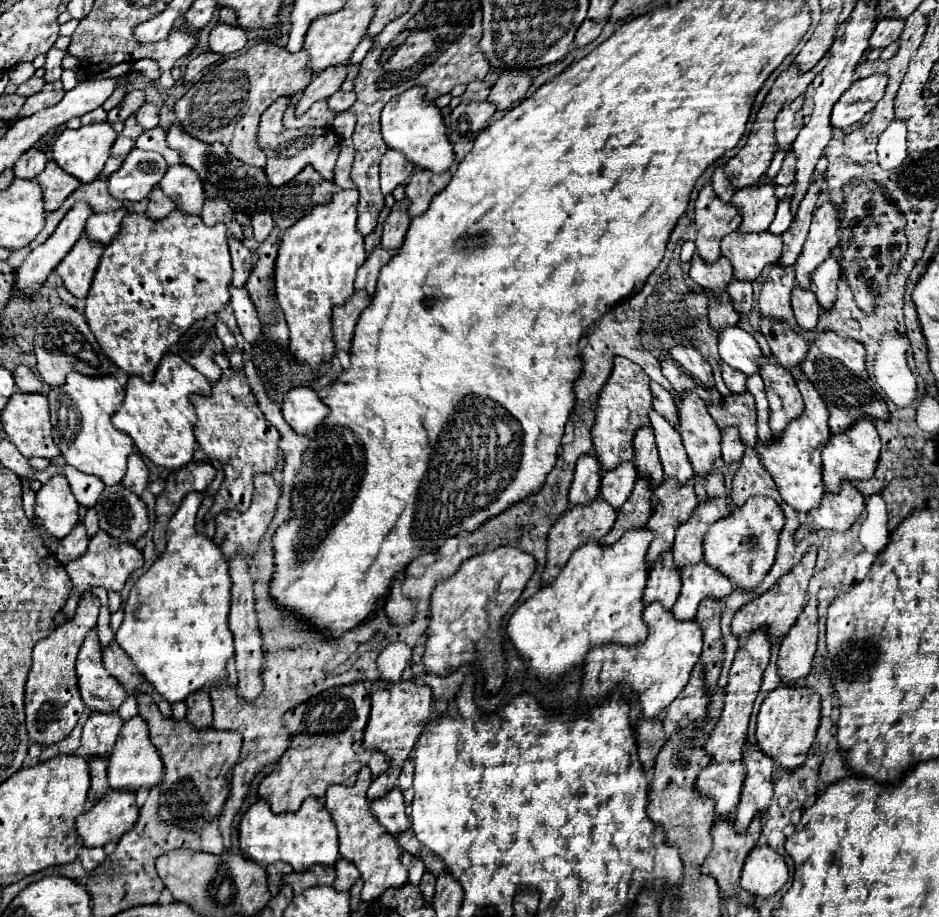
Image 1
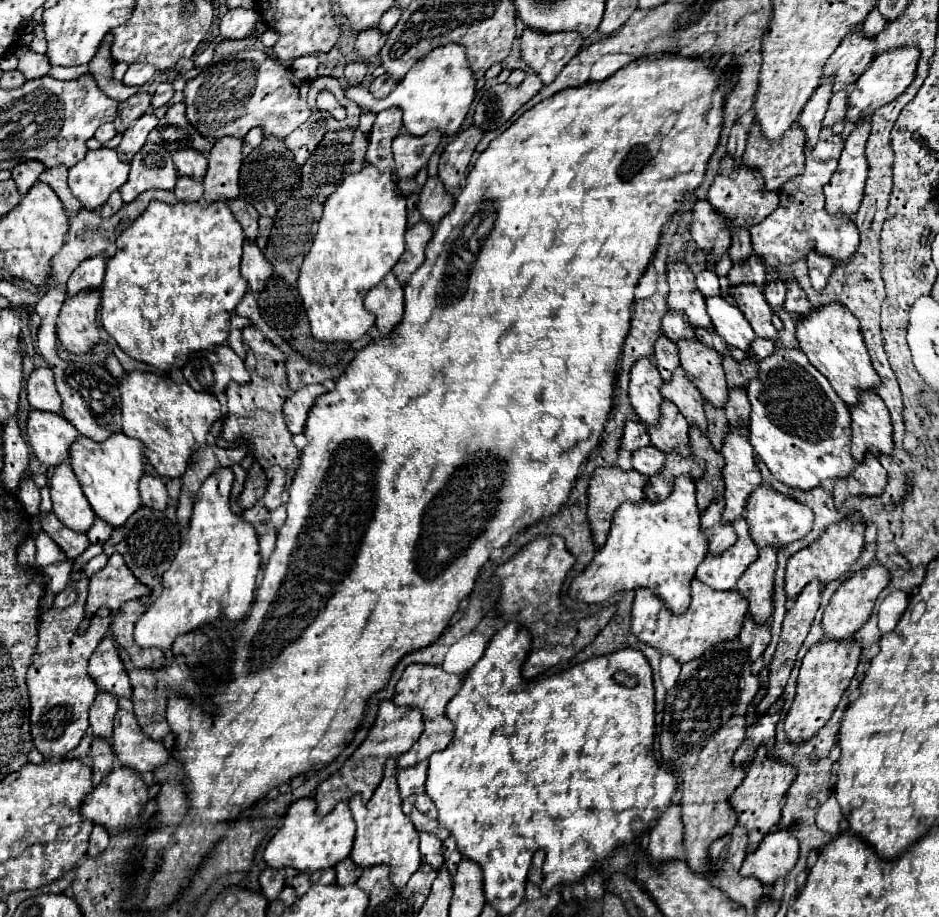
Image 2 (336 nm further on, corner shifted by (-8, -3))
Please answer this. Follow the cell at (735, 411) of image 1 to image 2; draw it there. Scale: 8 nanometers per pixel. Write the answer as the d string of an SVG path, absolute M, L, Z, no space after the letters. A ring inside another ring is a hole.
M749 356L741 362L735 362L733 358L723 358L723 370L727 378L729 390L735 388L747 388L747 384L757 376L757 362L753 362Z

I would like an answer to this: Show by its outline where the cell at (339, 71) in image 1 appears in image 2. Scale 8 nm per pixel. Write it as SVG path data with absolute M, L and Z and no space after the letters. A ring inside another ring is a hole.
M377 28L361 32L357 36L357 40L355 40L355 52L359 54L361 60L369 60L369 58L373 58L373 56L379 54L379 50L385 44L385 38L387 36L383 32L379 32Z

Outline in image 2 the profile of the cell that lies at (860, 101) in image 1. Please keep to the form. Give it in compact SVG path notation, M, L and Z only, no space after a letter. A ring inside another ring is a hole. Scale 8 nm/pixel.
M907 46L907 48L899 48L899 50L887 50L879 56L875 56L871 66L855 82L855 90L849 94L849 106L847 106L845 120L855 122L855 124L863 122L875 110L879 110L881 106L885 106L889 102L893 102L897 96L901 96L915 78L917 60L919 60L919 50L915 46Z

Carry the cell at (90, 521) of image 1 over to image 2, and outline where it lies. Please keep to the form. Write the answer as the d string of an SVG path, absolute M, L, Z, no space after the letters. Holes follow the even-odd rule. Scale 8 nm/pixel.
M99 554L99 556L95 556L95 558L91 558L89 562L87 562L87 566L85 566L85 572L87 572L87 578L89 576L93 576L97 570L101 570L103 566L107 564L107 556L105 554Z

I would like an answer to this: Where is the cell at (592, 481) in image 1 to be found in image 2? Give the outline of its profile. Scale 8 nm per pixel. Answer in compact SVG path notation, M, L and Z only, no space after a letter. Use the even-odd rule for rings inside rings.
M629 418L625 422L625 428L623 428L623 436L621 436L621 442L619 442L619 450L635 452L637 448L643 448L647 444L649 444L647 428L643 428L643 424L639 424L639 420Z

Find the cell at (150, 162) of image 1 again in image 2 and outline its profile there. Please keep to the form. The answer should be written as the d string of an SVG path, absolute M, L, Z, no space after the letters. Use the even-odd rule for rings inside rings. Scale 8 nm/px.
M147 142L131 160L129 180L119 188L119 192L123 196L123 202L131 202L151 188L173 190L177 176L179 174L171 160L171 154L165 148Z

